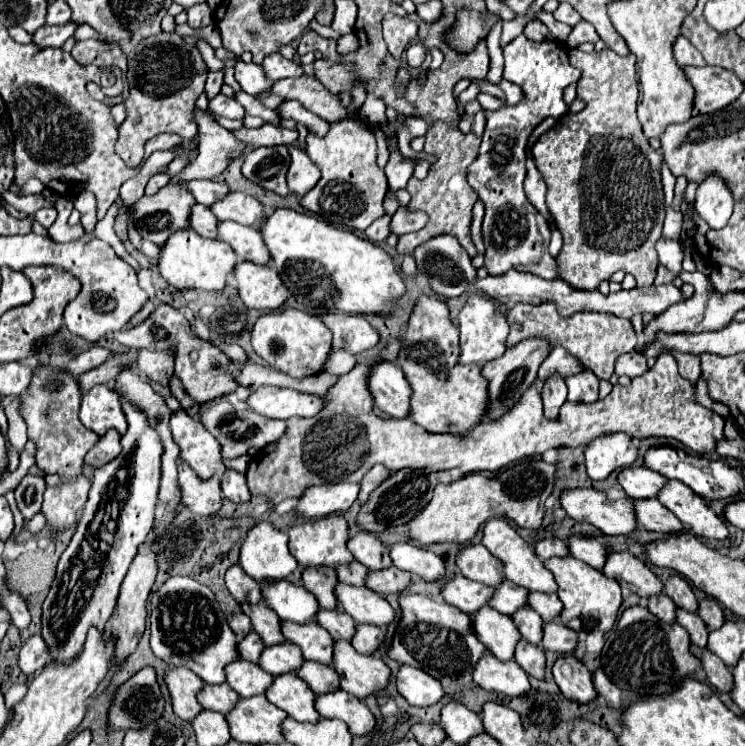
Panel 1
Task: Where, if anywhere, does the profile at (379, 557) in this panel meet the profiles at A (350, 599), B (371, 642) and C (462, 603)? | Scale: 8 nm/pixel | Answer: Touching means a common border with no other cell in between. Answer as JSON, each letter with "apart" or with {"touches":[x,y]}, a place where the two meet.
{"A":"apart","B":"apart","C":"apart"}

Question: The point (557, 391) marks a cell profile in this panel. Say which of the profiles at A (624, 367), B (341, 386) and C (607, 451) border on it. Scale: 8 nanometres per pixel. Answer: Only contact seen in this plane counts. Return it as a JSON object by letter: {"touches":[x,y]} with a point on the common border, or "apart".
{"A":"apart","B":{"touches":[543,410]},"C":"apart"}

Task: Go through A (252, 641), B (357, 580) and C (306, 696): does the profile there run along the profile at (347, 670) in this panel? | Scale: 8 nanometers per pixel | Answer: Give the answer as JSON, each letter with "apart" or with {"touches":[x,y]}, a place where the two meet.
{"A":"apart","B":"apart","C":"apart"}

